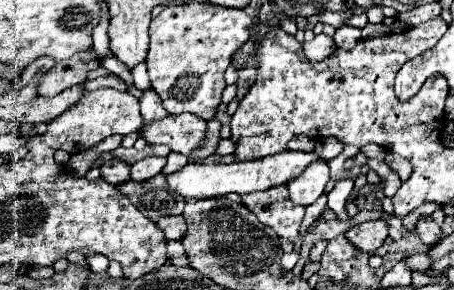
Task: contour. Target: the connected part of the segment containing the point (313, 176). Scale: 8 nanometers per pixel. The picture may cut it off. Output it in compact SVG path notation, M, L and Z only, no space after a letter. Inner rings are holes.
M316 159L302 177L294 179L294 183L288 183L290 201L296 205L312 205L322 193L330 179L330 169L322 159Z

